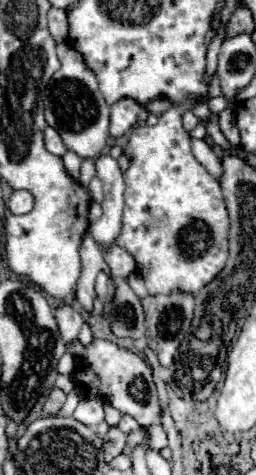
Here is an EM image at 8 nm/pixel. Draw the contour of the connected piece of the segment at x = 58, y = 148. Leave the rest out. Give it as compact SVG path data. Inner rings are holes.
M51 126L45 128L45 146L47 146L47 150L49 150L51 154L55 154L55 156L63 156L63 154L67 152L61 136L59 136Z

